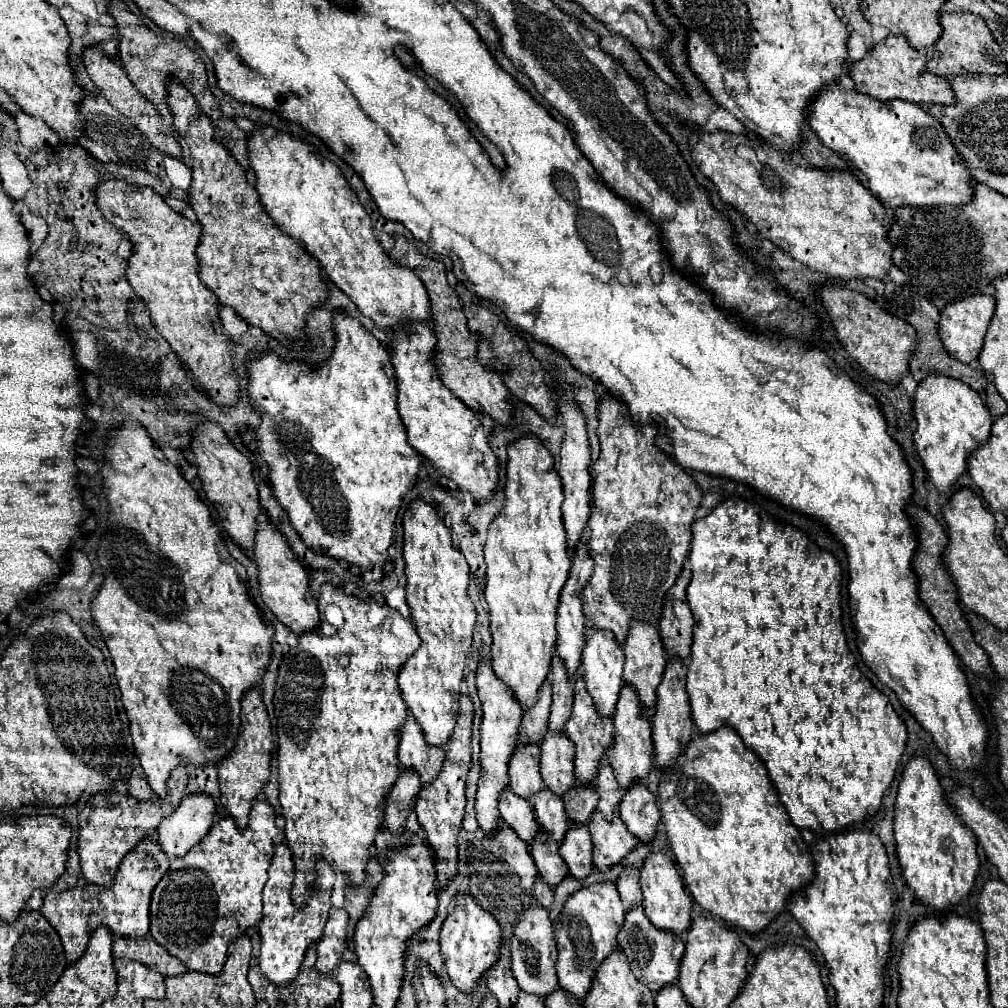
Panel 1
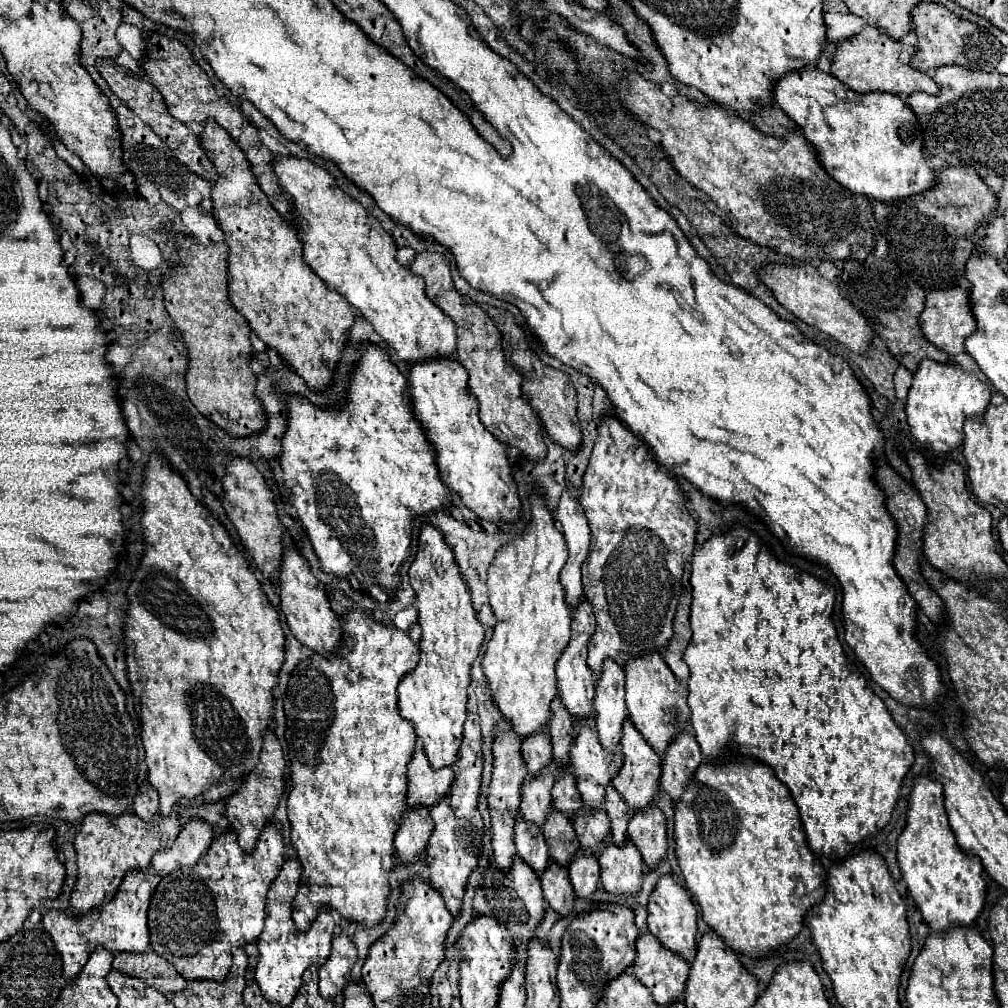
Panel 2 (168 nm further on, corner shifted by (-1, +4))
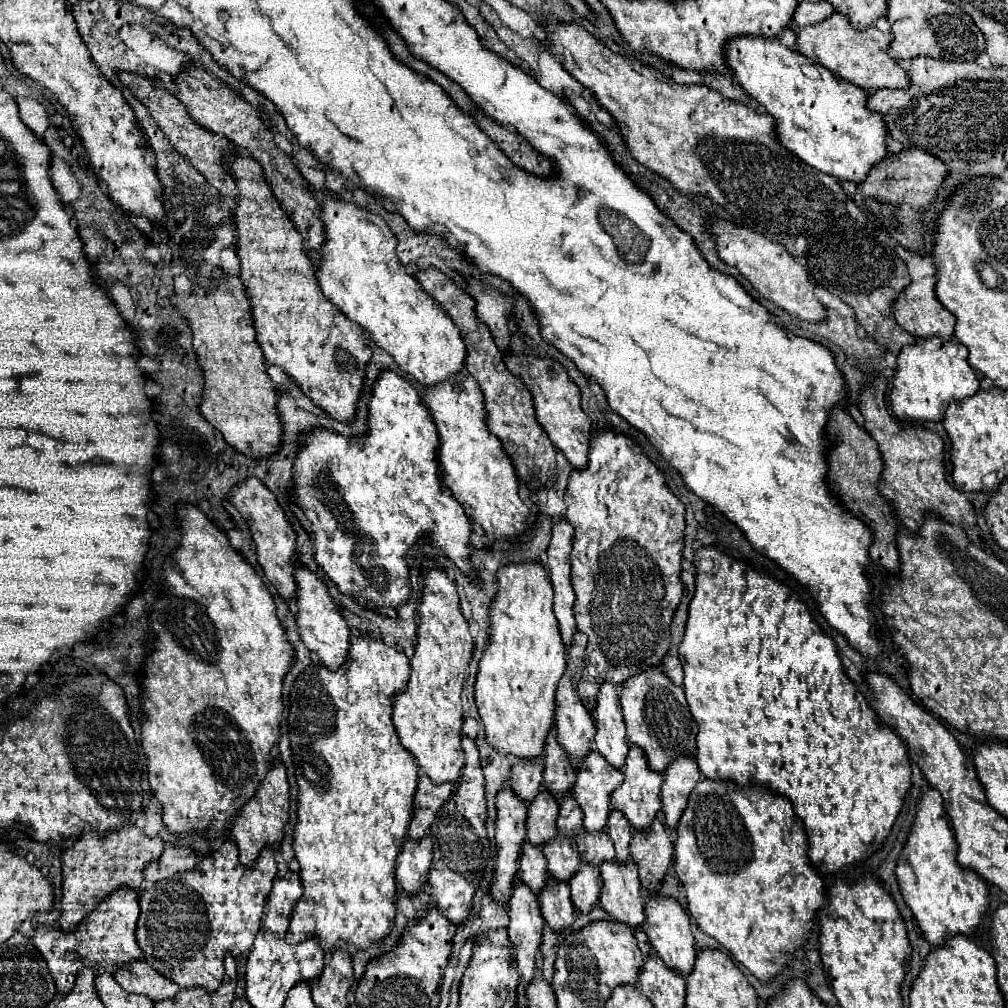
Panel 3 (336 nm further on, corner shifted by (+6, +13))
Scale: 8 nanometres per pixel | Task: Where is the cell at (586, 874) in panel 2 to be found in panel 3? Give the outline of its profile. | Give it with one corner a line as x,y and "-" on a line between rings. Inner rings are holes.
580,862
578,874
570,878
570,888
572,888
572,902
578,910
588,912
600,898
600,870
596,866
588,866
588,862

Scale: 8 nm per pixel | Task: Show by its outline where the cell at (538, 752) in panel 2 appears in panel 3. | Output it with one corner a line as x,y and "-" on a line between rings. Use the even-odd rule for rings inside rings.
542,756
534,758
534,762
526,762
526,758
514,758
514,766
510,770
510,784
512,790
524,800
530,802
534,796
540,792
540,782
542,782
542,770
544,762

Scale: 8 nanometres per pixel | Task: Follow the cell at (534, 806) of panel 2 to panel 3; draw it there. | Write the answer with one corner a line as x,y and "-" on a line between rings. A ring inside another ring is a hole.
542,782
538,798
528,806
526,840
534,846
542,846
544,842
552,840
558,834
556,816
558,816
558,800
554,800
550,790
546,790
546,784

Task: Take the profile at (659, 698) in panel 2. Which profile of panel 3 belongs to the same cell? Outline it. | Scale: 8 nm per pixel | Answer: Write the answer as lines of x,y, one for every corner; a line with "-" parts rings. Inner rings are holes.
658,668
636,674
620,686
620,702
624,710
624,722
628,740
640,746
648,758
648,766
656,772
664,772
666,766
678,754
696,756
696,722
688,710
684,688
676,686

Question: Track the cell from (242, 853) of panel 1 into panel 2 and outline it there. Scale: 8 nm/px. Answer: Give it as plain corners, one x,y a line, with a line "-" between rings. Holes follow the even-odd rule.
267,825
253,853
237,845
235,831
213,841
201,863
161,879
149,905
151,949
165,957
187,981
207,979
223,983
233,957
233,947
255,943
263,931
267,891
285,863
283,837
-
213,915
217,921
213,921

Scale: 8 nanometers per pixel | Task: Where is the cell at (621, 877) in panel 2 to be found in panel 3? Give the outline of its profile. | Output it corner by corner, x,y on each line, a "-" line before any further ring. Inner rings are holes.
628,858
626,862
604,862
600,874
602,908
618,922
624,922
632,928
640,926
644,920
644,900
634,860

